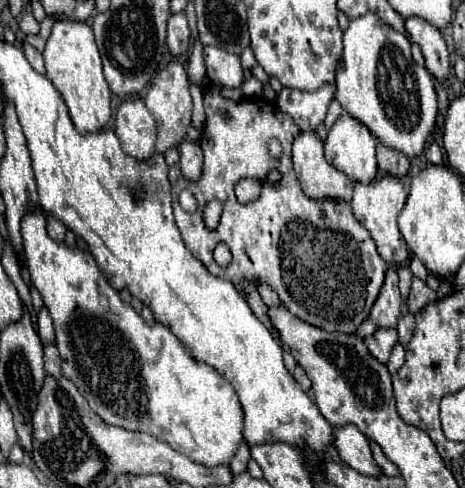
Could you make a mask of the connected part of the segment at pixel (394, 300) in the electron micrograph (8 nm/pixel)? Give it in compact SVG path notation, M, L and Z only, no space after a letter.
M389 267L385 273L385 283L381 287L381 293L371 309L371 321L377 327L397 327L399 315L401 315L403 299L399 295L397 287L397 271L395 267Z

